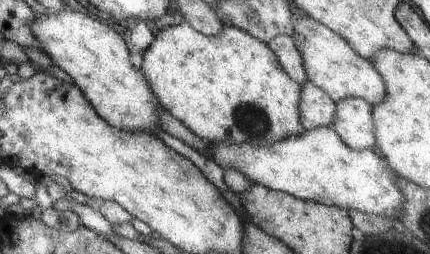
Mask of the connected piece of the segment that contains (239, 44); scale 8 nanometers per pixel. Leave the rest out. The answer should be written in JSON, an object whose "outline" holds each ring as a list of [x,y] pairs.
{"outline":[[[188,23],[155,32],[154,42],[144,51],[141,69],[159,98],[159,104],[196,136],[214,143],[250,143],[272,146],[275,142],[305,131],[299,115],[302,86],[282,68],[274,51],[259,38],[238,26],[225,25],[218,36],[202,36]]]}

